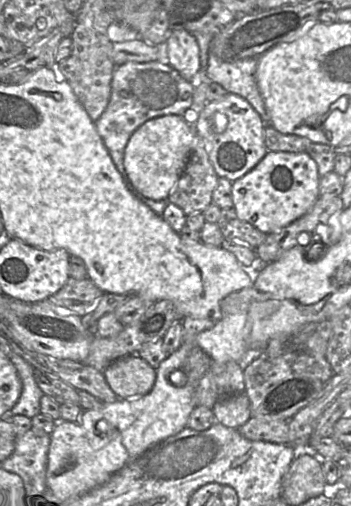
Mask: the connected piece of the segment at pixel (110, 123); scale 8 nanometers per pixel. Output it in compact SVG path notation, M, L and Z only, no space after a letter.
M159 60L127 62L116 66L111 82L109 103L95 122L96 130L126 188L136 199L161 217L169 204L168 198L160 201L151 200L138 192L124 168L125 148L134 131L146 121L166 115L183 115L190 109L193 106L194 84L195 81L184 79L171 65Z

